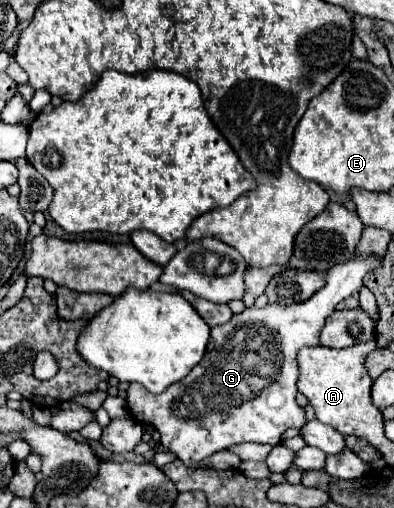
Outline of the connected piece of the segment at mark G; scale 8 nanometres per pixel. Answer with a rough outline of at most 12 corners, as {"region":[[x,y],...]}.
{"region":[[378,256],[292,306],[212,328],[206,356],[126,404],[186,466],[306,422],[298,350]]}

